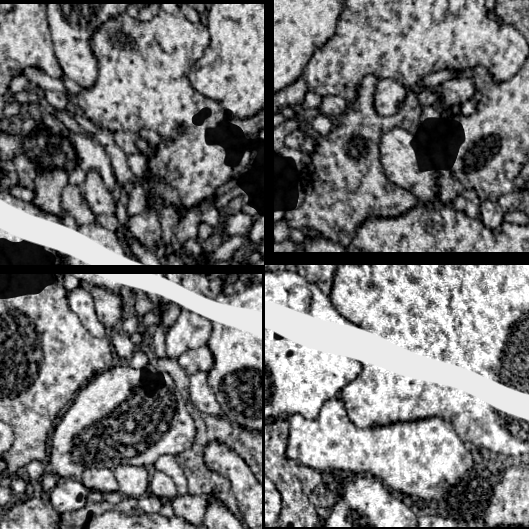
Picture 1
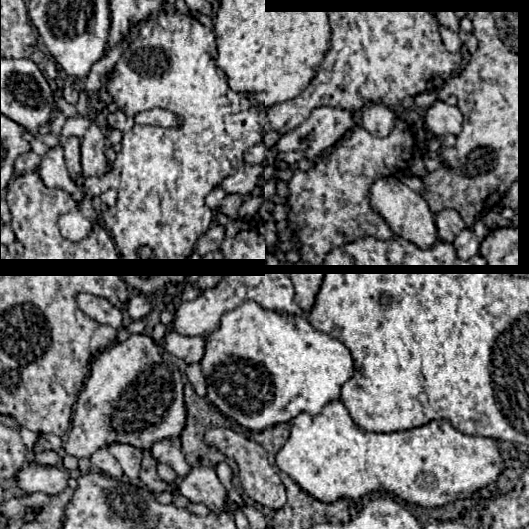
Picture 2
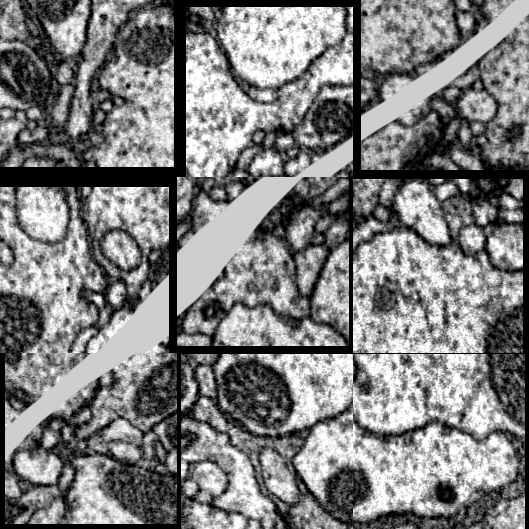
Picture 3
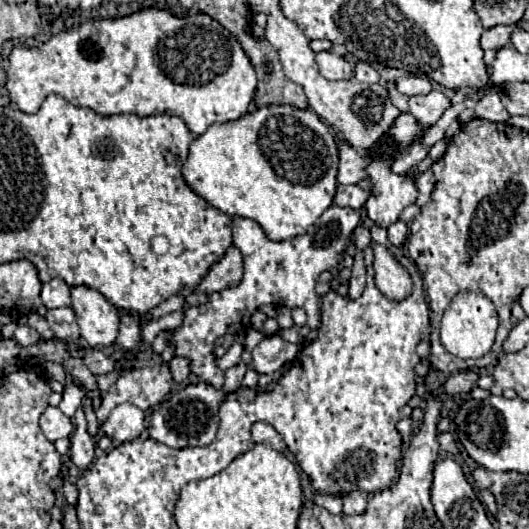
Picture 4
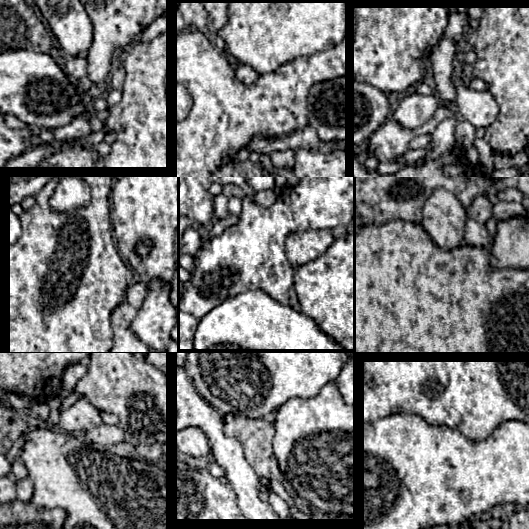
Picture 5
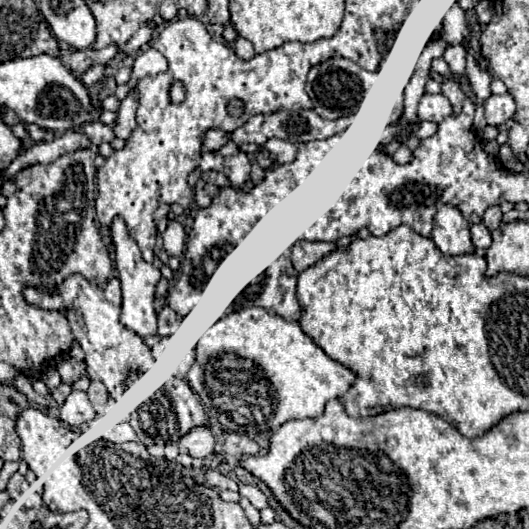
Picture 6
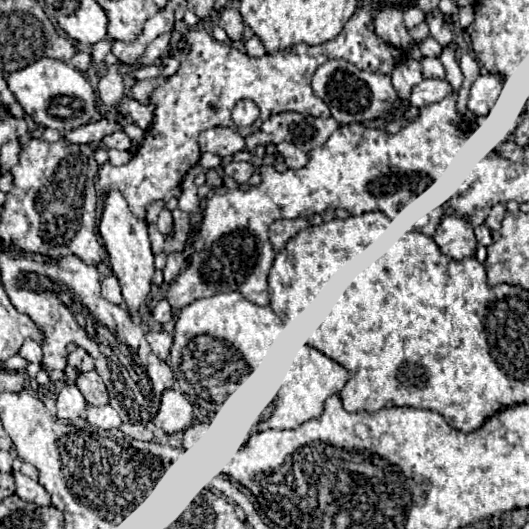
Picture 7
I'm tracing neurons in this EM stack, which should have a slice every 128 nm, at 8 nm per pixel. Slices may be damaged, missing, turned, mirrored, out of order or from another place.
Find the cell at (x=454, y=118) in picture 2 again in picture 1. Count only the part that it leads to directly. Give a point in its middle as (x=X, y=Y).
(x=459, y=91)

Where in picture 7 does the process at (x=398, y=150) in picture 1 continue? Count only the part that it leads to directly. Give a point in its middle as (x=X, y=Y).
(x=457, y=237)

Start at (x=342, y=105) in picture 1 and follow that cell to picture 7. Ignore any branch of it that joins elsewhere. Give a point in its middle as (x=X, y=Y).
(x=354, y=96)

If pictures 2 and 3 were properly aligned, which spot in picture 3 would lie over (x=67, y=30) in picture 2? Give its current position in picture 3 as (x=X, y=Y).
(x=55, y=15)

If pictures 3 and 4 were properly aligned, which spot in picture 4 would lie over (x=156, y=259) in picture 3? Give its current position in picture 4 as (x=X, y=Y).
(x=352, y=265)

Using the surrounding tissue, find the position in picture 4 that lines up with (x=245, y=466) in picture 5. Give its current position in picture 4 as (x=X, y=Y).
(x=284, y=53)

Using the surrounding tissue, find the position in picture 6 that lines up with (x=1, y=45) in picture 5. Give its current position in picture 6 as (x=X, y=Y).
(x=0, y=46)

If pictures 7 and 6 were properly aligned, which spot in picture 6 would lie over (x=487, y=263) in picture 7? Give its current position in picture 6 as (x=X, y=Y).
(x=485, y=261)

